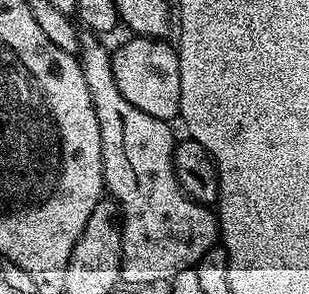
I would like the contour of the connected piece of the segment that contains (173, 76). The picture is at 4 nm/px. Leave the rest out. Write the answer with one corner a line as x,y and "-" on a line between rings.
128,37
117,51
111,52
112,72
118,85
118,93
130,101
142,113
150,113
150,117
175,120
180,113
180,98
182,97
182,81
180,80
180,62
176,56
177,48
164,39
145,39
143,37

